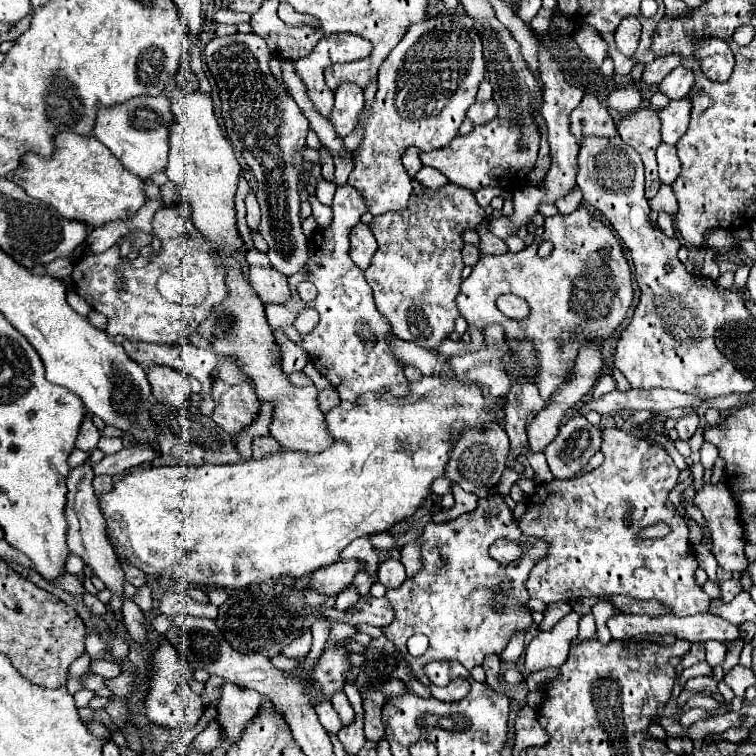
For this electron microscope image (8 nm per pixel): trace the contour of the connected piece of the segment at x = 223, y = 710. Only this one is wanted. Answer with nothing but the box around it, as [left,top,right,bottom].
[217,682,261,744]

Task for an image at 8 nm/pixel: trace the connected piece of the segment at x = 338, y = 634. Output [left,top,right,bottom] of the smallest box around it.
[327,622,357,644]

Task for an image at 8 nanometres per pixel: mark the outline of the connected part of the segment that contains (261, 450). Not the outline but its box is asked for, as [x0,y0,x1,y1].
[253,436,281,460]

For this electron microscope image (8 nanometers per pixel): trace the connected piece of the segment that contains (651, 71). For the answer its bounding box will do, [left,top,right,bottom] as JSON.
[643,54,681,84]

